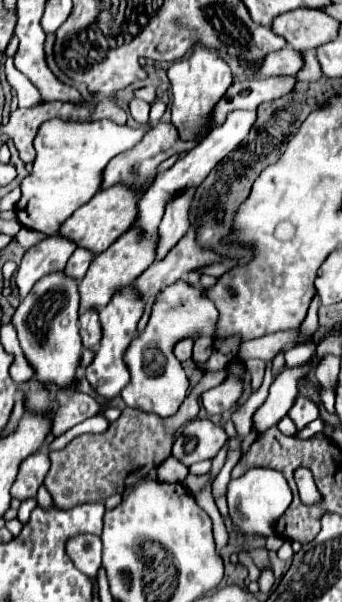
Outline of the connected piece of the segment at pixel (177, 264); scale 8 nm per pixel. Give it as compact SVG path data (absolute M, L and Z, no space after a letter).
M189 231L163 261L155 261L149 269L145 269L133 283L135 291L141 297L155 297L161 289L173 285L189 271L195 271L203 265L221 261L215 253L201 249L195 243L195 231Z

